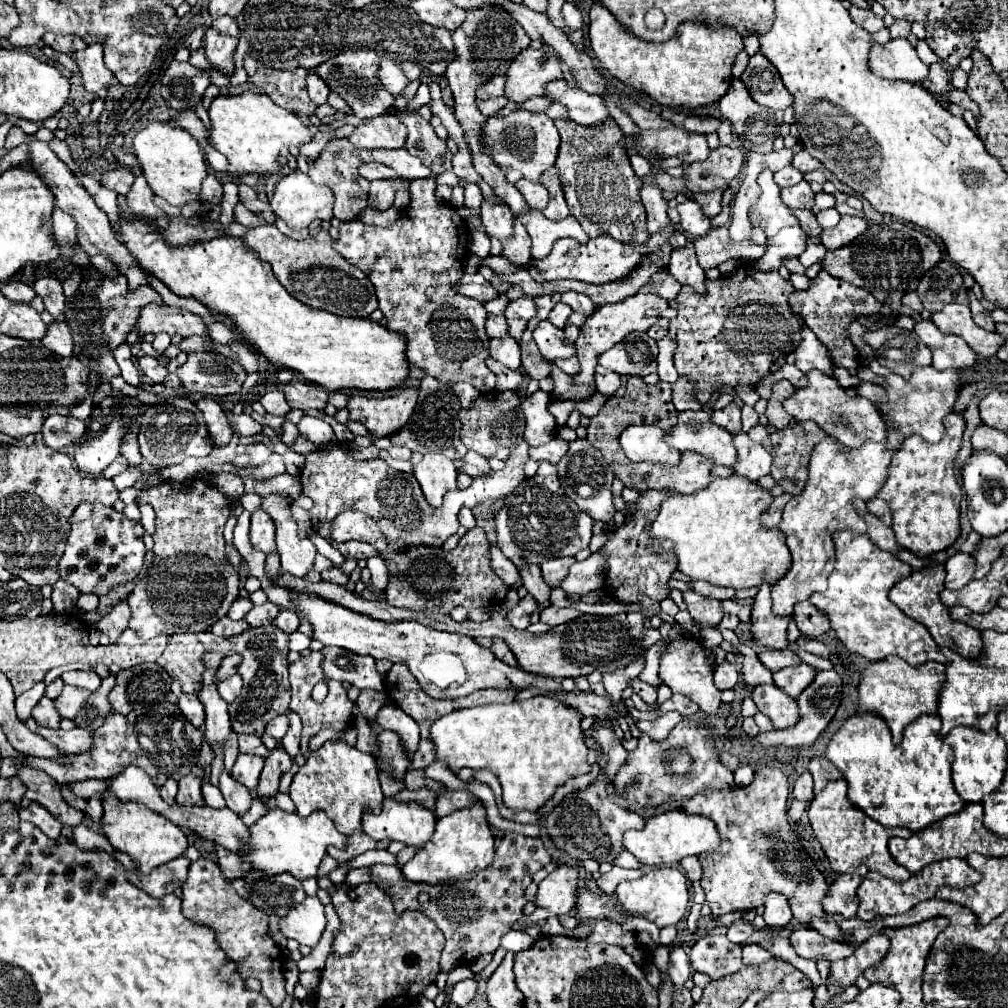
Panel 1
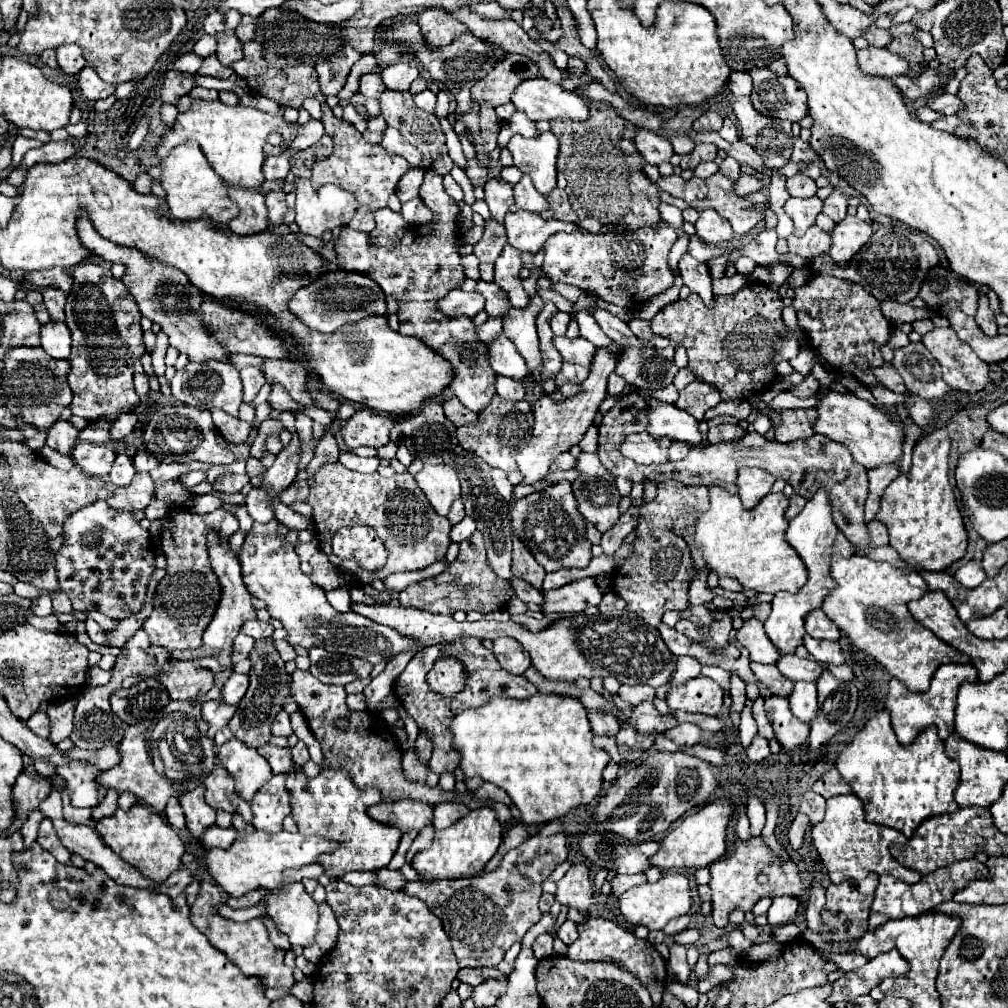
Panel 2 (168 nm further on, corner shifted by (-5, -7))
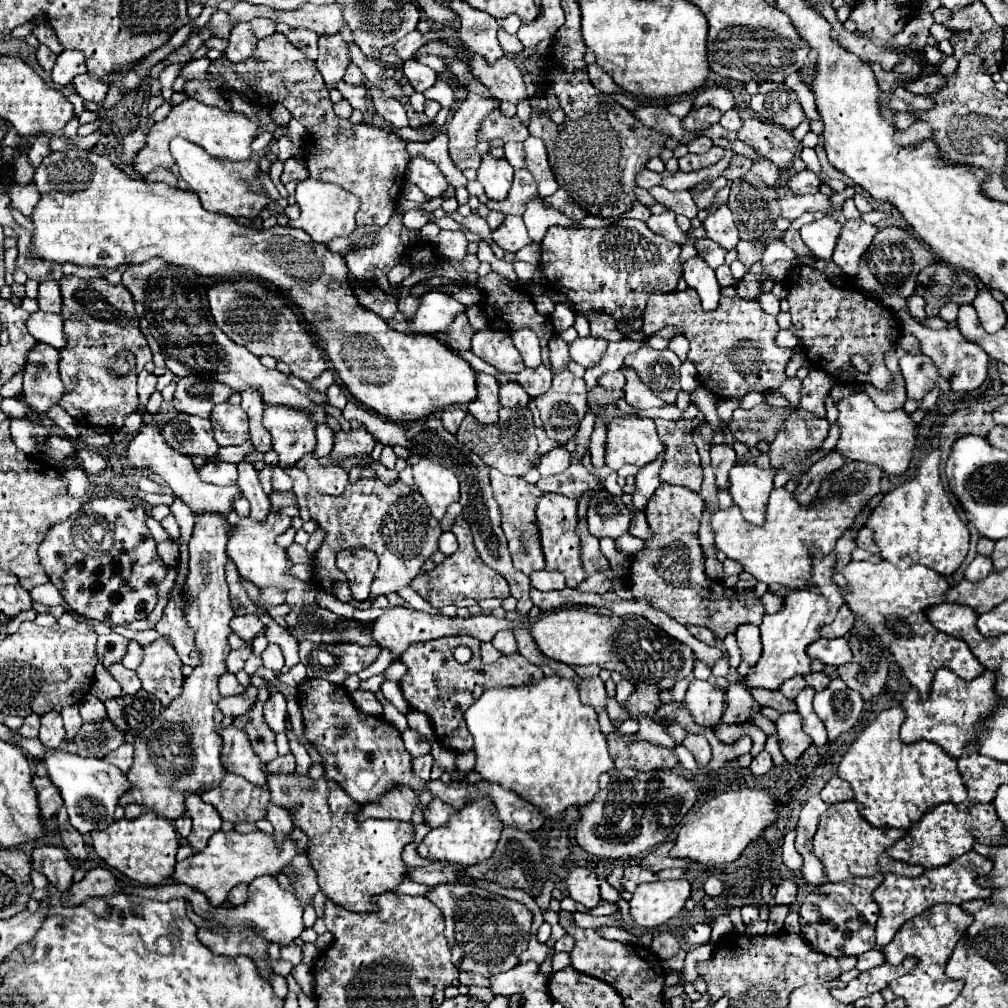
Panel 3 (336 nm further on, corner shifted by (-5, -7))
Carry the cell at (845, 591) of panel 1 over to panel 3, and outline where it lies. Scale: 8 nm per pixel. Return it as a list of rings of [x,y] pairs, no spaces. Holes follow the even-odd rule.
[[[884,559],[878,563],[850,561],[840,569],[840,573],[846,577],[850,587],[850,593],[846,593],[848,607],[856,617],[868,623],[880,641],[892,651],[906,679],[920,691],[922,701],[928,699],[932,679],[940,667],[954,671],[964,681],[972,681],[984,673],[984,665],[972,655],[968,645],[962,639],[938,631],[924,613],[924,609],[946,601],[946,591],[950,585],[940,573],[924,565],[898,569]]]

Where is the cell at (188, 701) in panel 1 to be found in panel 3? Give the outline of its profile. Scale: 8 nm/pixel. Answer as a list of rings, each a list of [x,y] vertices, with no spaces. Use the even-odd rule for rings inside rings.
[[[254,685],[246,687],[246,691],[242,695],[236,695],[236,697],[228,697],[228,699],[222,699],[218,705],[220,705],[220,711],[224,715],[232,715],[232,717],[238,717],[238,715],[244,715],[248,713],[254,703],[258,701],[258,689]]]

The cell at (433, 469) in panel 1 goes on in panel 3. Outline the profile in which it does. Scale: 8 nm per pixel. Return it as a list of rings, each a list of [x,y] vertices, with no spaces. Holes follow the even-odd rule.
[[[420,459],[420,463],[412,465],[414,479],[420,487],[420,495],[426,499],[432,515],[440,521],[450,503],[460,499],[460,481],[458,477],[428,459]]]

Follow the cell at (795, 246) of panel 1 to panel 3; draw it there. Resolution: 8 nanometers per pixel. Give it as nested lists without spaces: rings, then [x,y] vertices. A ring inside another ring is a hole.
[[[824,215],[822,219],[818,219],[810,225],[804,225],[804,229],[800,229],[800,233],[802,233],[802,241],[808,245],[808,249],[818,259],[830,261],[838,235],[840,235],[840,229],[842,229],[840,221],[836,221],[830,215]]]

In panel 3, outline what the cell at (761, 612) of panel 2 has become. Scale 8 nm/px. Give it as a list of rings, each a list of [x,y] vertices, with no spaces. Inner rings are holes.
[[[768,591],[762,597],[762,601],[764,601],[764,607],[766,607],[766,613],[778,613],[784,607],[784,597],[780,597],[780,595],[772,593],[772,591]]]

